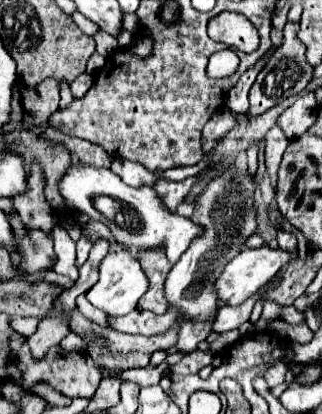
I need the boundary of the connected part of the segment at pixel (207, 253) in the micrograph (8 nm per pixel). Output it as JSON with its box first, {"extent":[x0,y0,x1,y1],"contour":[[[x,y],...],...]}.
{"extent":[108,172,256,356],"contour":[[[234,172],[218,174],[208,184],[208,188],[198,196],[194,214],[190,216],[192,222],[204,228],[204,236],[194,240],[194,244],[190,244],[186,254],[180,256],[176,266],[168,272],[166,300],[170,302],[170,308],[164,314],[142,312],[140,308],[136,308],[134,312],[120,318],[108,316],[110,326],[126,334],[154,336],[154,334],[164,334],[174,324],[178,324],[178,340],[176,340],[178,352],[184,356],[194,352],[198,344],[208,338],[218,314],[218,300],[212,290],[214,280],[220,276],[224,264],[242,250],[246,238],[252,236],[256,230],[256,216],[254,216],[254,202],[252,202],[254,188],[256,184],[248,174],[234,174]]]}

